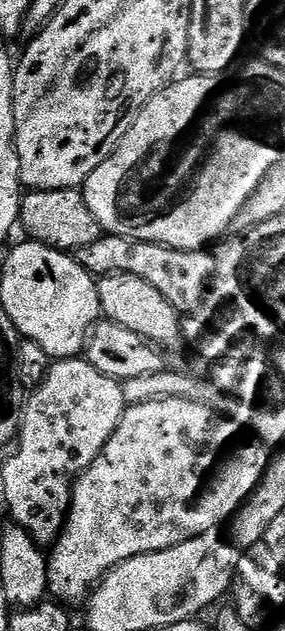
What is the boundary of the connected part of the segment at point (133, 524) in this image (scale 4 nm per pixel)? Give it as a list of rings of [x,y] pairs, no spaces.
[[[165,396],[158,400],[146,400],[140,404],[132,404],[124,407],[123,416],[117,422],[113,434],[105,442],[105,446],[99,451],[99,456],[87,468],[74,477],[73,487],[69,497],[69,507],[65,512],[65,519],[60,527],[59,535],[55,537],[50,545],[49,555],[45,560],[45,579],[48,593],[56,596],[64,605],[73,600],[86,599],[91,589],[102,580],[105,573],[116,568],[121,562],[125,562],[134,556],[149,554],[157,550],[165,550],[177,546],[194,536],[205,534],[205,530],[218,528],[228,518],[235,515],[235,511],[243,505],[244,500],[254,492],[255,487],[263,478],[263,469],[269,463],[268,453],[263,453],[264,449],[258,443],[250,444],[242,436],[240,425],[234,419],[226,420],[223,416],[214,416],[203,404],[194,404],[194,399],[180,398],[178,396]]]

